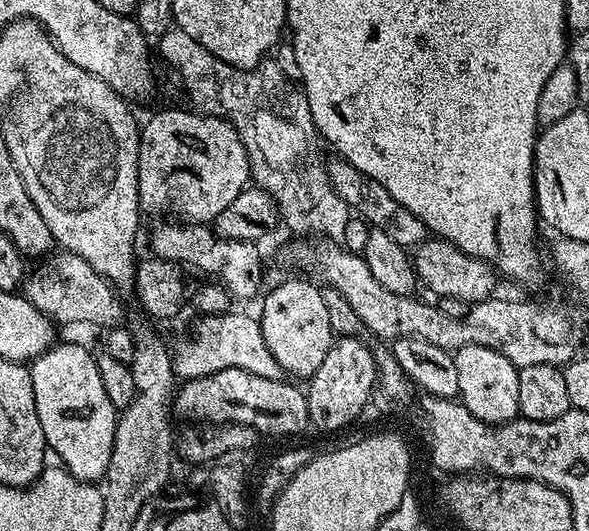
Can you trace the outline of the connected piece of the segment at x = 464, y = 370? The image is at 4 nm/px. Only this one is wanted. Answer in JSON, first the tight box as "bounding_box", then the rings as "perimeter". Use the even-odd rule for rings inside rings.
{"bounding_box":[453,345,519,425],"perimeter":[[[468,345],[459,347],[453,353],[455,372],[459,375],[459,391],[457,397],[462,405],[488,425],[502,425],[519,417],[519,375],[518,368],[499,351],[491,351],[491,347]]]}

